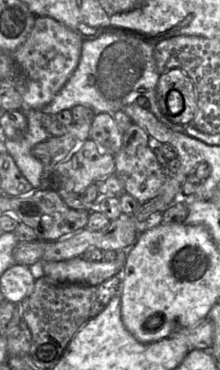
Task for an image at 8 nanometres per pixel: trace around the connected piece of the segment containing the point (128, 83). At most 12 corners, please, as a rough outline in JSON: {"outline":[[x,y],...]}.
{"outline":[[123,29],[83,41],[77,68],[52,101],[95,114],[145,96],[167,127],[154,45]]}

